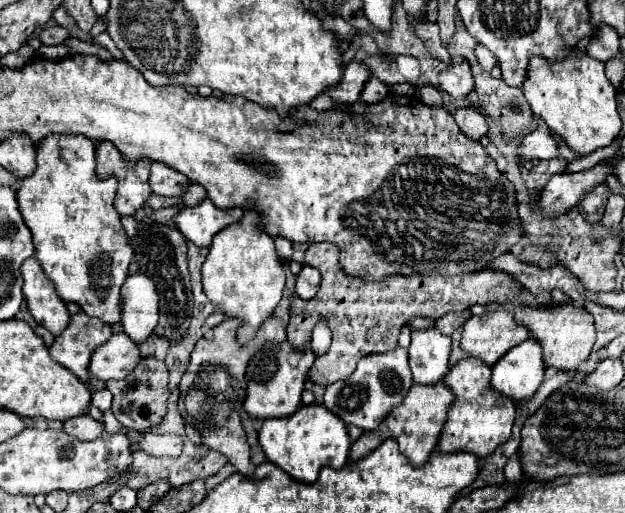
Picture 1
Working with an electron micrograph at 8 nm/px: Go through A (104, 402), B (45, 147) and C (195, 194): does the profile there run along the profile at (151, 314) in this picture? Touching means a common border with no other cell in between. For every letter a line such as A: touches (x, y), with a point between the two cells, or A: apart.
A: apart
B: touches (120, 299)
C: apart

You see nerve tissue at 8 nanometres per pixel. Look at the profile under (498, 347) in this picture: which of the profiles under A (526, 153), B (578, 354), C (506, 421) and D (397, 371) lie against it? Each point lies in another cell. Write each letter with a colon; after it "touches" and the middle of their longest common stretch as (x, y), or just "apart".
A: apart
B: touches (523, 324)
C: touches (481, 360)
D: apart

